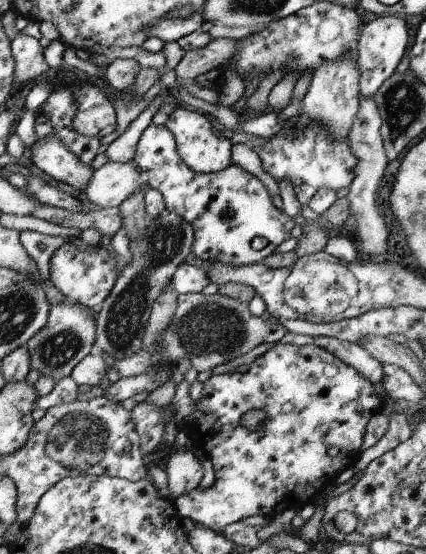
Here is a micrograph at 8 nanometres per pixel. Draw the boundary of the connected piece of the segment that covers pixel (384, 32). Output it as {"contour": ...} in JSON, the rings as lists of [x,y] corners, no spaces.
{"contour":[[[375,16],[370,22],[360,27],[356,61],[356,68],[359,71],[360,98],[371,98],[382,82],[392,75],[406,51],[406,45],[408,45],[408,33],[403,17]]]}

